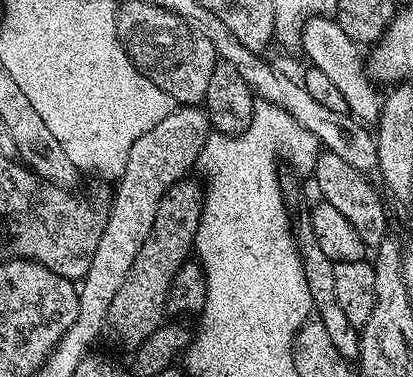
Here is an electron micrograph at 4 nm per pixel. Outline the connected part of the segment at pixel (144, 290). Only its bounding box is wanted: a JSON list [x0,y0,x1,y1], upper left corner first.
[104,181,205,345]

